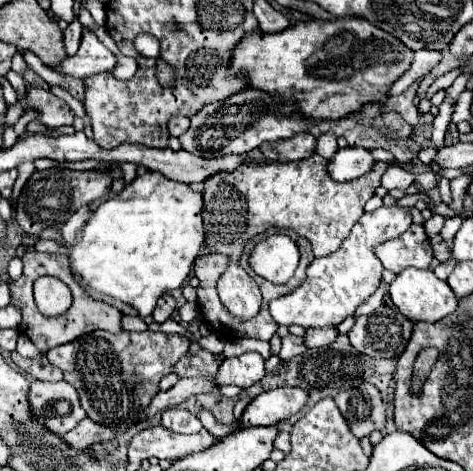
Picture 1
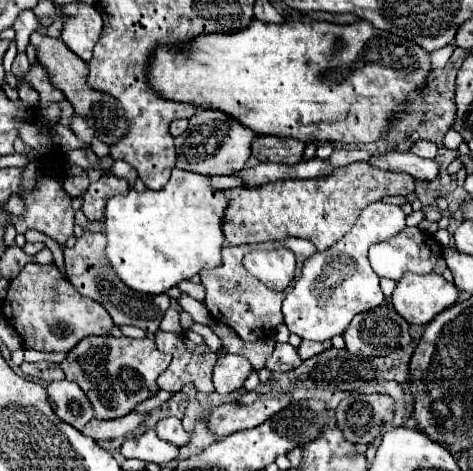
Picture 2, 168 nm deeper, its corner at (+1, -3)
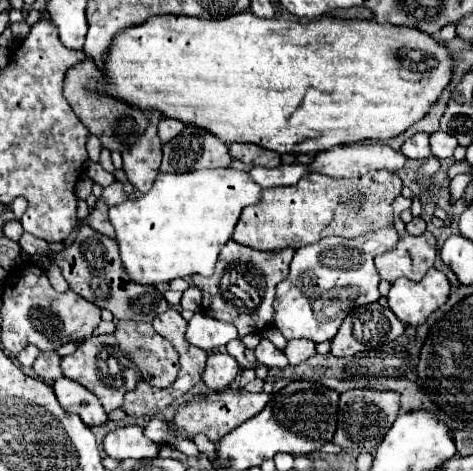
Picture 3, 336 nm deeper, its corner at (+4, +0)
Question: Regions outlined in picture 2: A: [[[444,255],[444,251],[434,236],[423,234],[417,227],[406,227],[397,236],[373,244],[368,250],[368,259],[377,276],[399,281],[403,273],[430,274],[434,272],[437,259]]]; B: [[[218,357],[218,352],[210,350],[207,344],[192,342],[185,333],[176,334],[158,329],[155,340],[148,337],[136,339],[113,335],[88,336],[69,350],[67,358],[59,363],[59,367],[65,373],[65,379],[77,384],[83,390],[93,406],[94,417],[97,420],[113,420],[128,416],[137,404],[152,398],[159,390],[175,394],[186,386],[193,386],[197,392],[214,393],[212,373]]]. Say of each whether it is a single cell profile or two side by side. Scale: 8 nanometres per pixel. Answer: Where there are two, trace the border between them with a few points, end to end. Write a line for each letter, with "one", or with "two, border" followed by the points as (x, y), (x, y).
A: one
B: two, border (155, 340), (156, 346), (171, 356), (170, 362), (157, 377), (157, 385), (160, 389)

